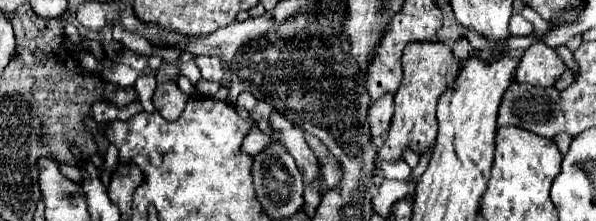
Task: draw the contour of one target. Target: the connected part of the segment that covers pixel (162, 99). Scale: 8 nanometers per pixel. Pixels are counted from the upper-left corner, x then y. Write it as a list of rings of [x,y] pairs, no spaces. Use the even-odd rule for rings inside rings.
[[[157,82],[153,104],[165,120],[177,120],[183,112],[187,98],[195,98],[195,96],[197,94],[183,94],[175,82]]]

